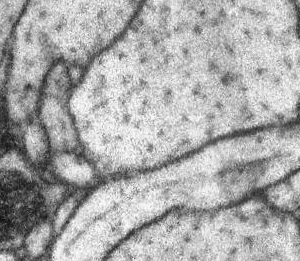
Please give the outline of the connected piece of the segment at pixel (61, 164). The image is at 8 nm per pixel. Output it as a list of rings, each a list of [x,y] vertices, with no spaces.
[[[74,152],[51,154],[48,168],[58,181],[69,183],[79,189],[90,191],[100,182],[93,163],[89,163],[83,154],[76,155]]]

